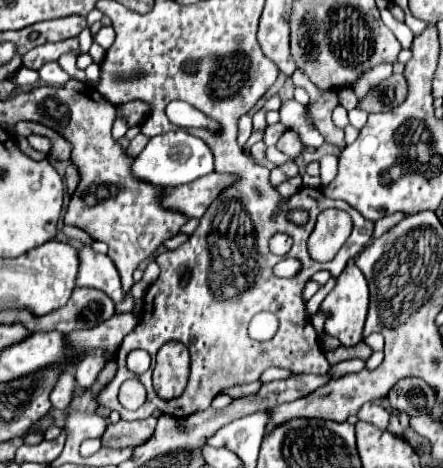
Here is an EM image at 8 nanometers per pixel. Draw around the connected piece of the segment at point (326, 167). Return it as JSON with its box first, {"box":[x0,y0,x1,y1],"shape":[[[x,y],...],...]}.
{"box":[320,156,338,186],"shape":[[[324,156],[320,160],[320,180],[322,180],[322,186],[328,186],[334,180],[336,166],[338,166],[338,156]]]}

